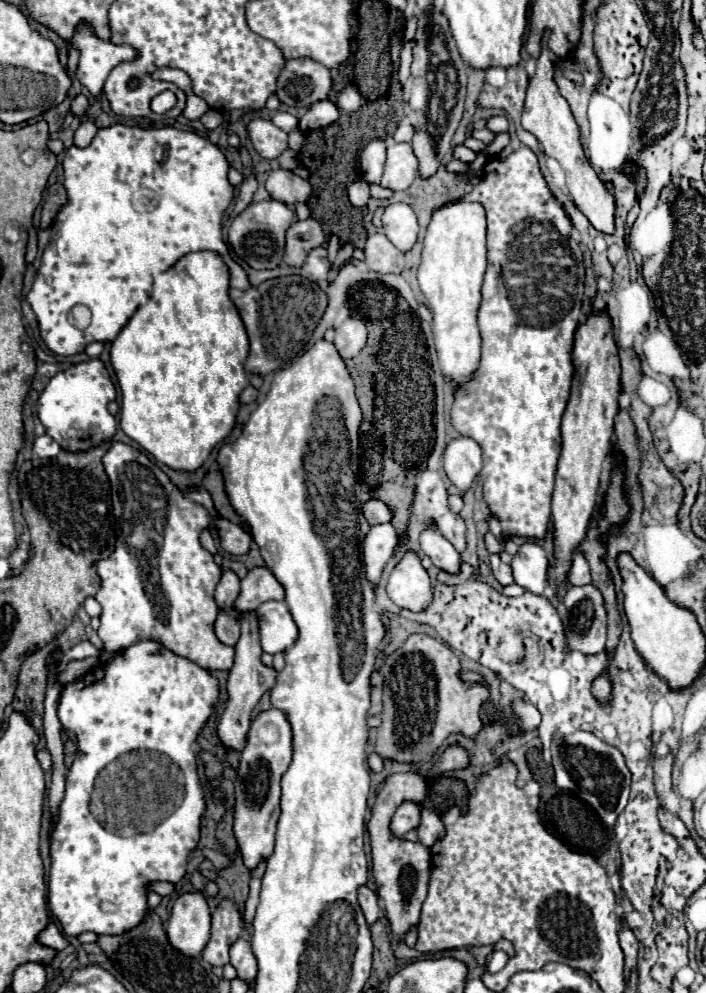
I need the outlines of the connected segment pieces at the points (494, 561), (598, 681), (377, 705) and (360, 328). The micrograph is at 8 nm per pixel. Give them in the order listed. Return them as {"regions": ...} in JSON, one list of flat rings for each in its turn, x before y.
{"regions":[[[490,554,490,566,492,566,492,572,496,576,496,580,502,584,502,586,508,586,512,584,512,570,508,564,504,564,500,560,500,554]],[[600,674,592,682,592,694,600,704,610,704,612,702,612,682,608,674]],[[374,670,372,674,372,706,370,706,370,716,382,712,382,678,380,672]],[[346,318,346,322,336,330,336,338,334,338,334,346,338,348,338,352,342,354,344,360,356,356,368,338,368,330,364,320,360,318]]]}

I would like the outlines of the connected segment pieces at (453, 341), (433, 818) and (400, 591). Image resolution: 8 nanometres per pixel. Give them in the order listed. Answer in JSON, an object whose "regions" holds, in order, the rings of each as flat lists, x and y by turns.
{"regions":[[[452,198,446,204,434,208,422,250,422,264,418,268,420,290,424,292,428,306,432,310,432,328,434,342,438,350,438,360,442,374,452,378,452,384,462,384,470,380,480,362,480,334,476,324,476,314,480,308,480,288,486,272,486,212,480,202,466,202,460,198]],[[422,806,422,812,420,812,420,826,418,826,418,840,424,844,424,846,432,846,442,834,444,834,444,824,440,820,440,816]],[[406,552,392,570,386,592,394,604,412,612,422,612,432,602,430,576,412,552]]]}

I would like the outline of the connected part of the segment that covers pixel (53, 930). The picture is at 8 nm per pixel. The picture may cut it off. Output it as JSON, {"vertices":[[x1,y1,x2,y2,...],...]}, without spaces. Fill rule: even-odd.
{"vertices":[[48,918,46,928,40,930,38,940,40,940,40,944,44,944,44,946,56,951,62,951,69,945,66,937,58,930,58,926,56,926,56,922,52,918]]}

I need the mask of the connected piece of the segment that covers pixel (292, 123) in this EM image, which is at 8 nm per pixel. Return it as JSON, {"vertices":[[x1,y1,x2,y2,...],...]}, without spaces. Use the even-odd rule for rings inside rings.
{"vertices":[[276,112,276,116,272,118,272,122,278,128,282,128,284,132,292,132,292,130,298,128,298,118,292,116,292,114,288,114,288,112]]}

